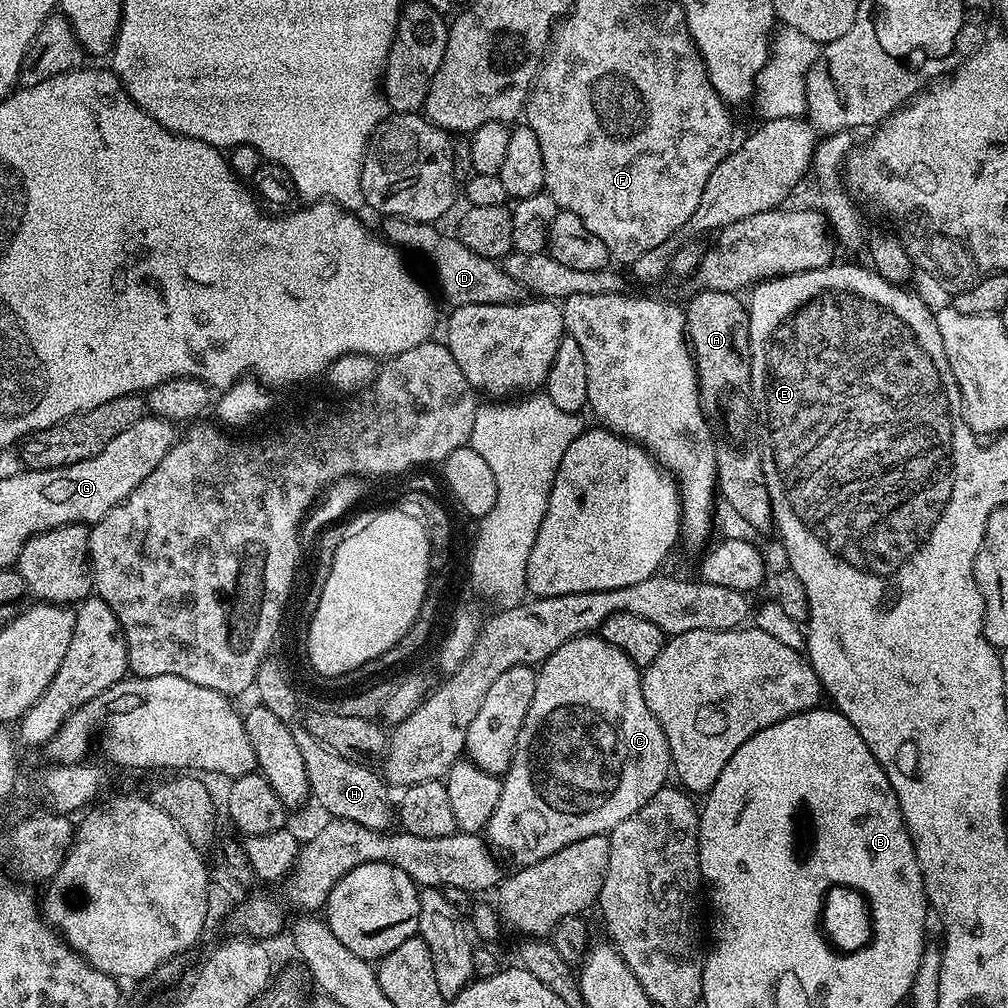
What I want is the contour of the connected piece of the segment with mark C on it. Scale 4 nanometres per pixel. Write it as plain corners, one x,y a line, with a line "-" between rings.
598,634
575,636
573,640
567,640
565,644
558,646
558,650
554,650
554,654
550,654
550,658
546,658
544,663
539,665
534,698
530,698
530,710
526,710
524,725
516,739
516,749
512,752
512,761
507,772
502,776
502,794
498,798
498,806
494,806
494,814
490,814
490,822
486,829
486,839
489,845
501,857
509,856
514,862
513,865
516,866
533,864
542,862
542,858
550,858
550,854
562,850
562,846
570,846
570,842
610,834
618,826
618,822
626,822
630,814
642,810
658,794
660,788
669,783
668,776
670,778
670,773
673,771
670,746
667,745
662,726
658,724
654,714
646,706
641,673
636,663
626,658
626,654
618,650
618,646
610,646
610,642
606,642

